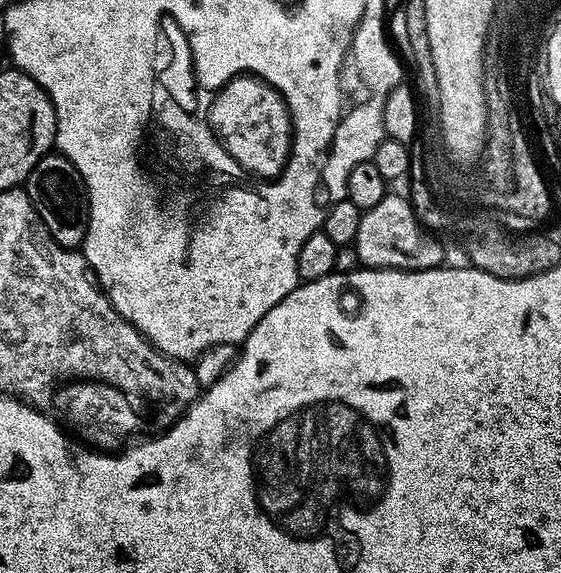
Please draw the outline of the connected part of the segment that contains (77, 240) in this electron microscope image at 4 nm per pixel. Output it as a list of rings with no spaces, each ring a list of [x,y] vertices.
[[[59,154],[44,156],[42,162],[38,162],[38,166],[34,166],[26,185],[26,191],[30,202],[40,215],[41,225],[48,229],[52,241],[59,248],[83,249],[88,237],[88,206],[84,179],[74,166],[74,162],[70,162]]]

